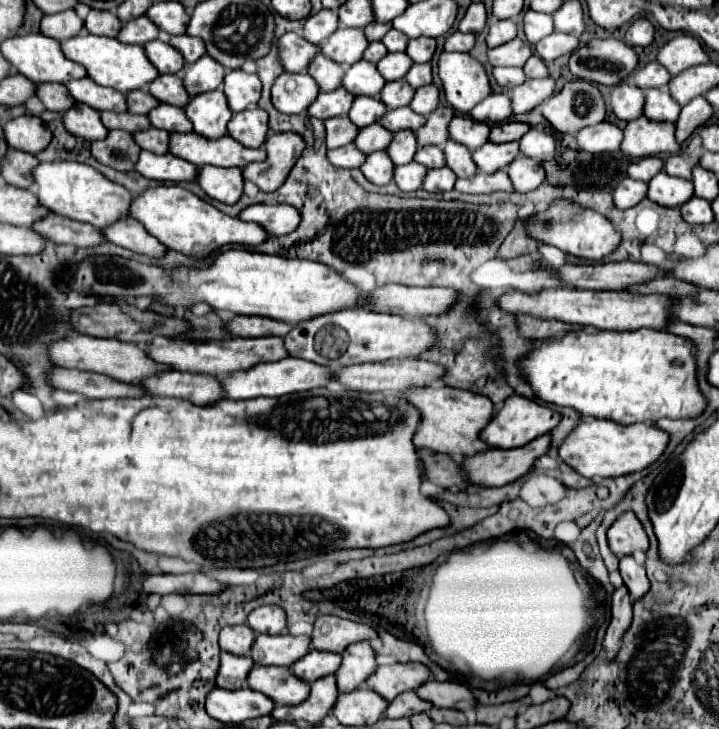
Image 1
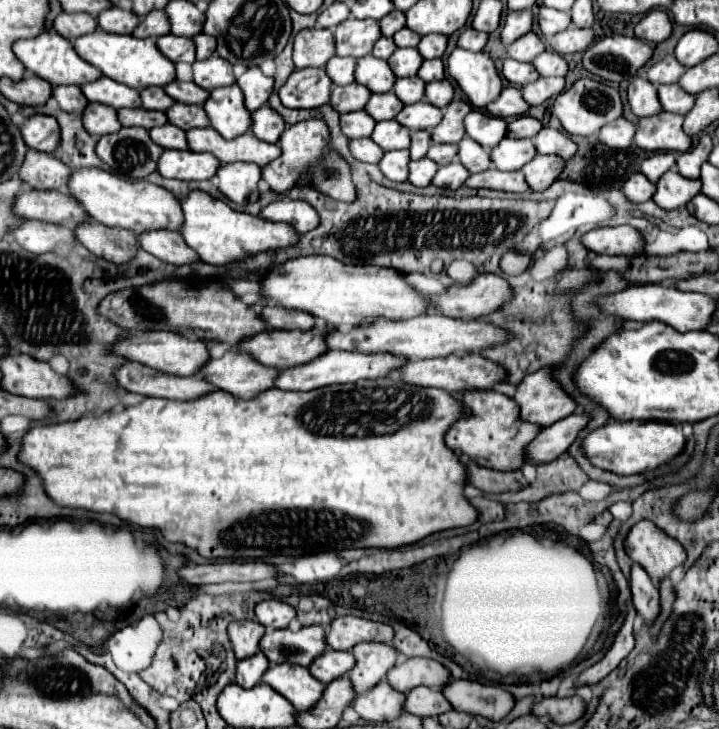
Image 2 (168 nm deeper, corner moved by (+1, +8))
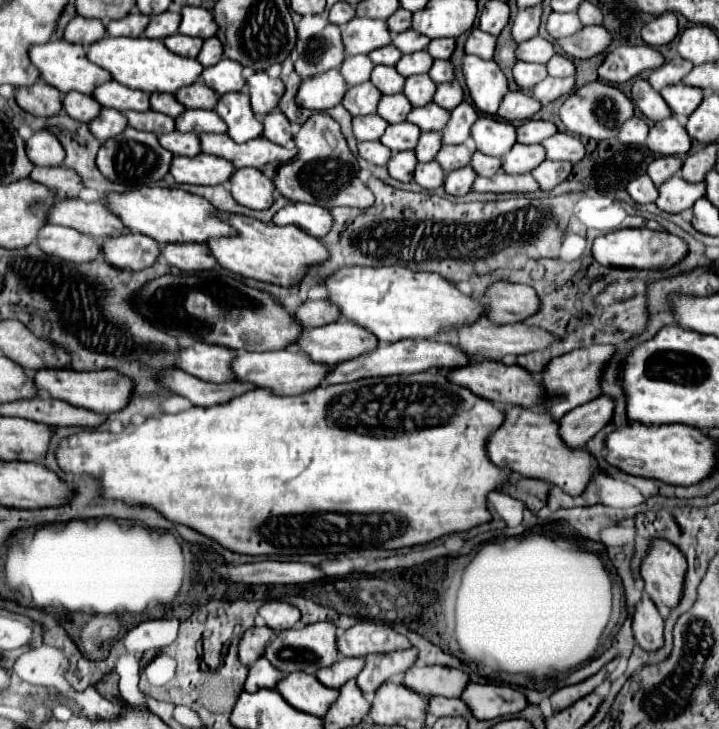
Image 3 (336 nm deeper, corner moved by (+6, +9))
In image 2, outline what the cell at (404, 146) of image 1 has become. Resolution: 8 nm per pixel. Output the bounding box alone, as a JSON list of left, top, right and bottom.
[410,130,430,160]

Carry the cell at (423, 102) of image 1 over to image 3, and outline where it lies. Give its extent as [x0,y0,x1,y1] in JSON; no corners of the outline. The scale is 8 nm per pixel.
[433,81,463,111]

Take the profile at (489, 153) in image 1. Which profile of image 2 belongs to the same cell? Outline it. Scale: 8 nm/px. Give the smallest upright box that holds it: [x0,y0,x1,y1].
[490,138,534,170]

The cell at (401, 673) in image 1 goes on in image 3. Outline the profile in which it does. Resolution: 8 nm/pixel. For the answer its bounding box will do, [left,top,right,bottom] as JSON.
[403,665,469,697]

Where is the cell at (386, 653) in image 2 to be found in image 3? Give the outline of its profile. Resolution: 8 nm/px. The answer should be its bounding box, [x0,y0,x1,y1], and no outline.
[357,647,419,697]

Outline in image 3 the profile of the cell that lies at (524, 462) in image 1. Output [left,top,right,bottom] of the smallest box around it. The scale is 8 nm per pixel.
[561,395,615,447]

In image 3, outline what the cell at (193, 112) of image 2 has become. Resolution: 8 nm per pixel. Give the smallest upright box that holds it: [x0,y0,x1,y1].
[175,109,227,133]

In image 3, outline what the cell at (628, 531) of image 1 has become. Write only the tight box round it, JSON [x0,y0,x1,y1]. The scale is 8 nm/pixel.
[641,541,685,609]

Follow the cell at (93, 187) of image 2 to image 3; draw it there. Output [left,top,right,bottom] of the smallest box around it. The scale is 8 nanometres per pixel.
[105,187,235,245]

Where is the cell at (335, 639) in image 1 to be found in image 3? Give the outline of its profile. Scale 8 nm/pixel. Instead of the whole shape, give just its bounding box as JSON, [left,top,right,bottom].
[337,621,409,657]

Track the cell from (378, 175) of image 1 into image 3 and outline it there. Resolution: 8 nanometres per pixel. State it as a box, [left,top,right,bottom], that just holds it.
[387,151,417,183]

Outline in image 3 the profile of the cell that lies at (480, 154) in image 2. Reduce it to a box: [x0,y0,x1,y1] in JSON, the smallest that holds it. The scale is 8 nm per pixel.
[471,151,501,177]

